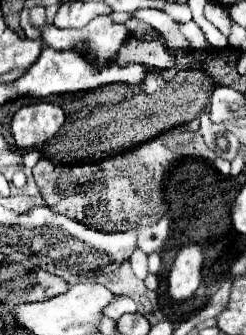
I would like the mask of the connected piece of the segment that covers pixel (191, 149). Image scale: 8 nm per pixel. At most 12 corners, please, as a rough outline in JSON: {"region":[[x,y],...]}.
{"region":[[199,118],[33,178],[57,214],[117,232],[167,212],[165,172],[215,152]]}

